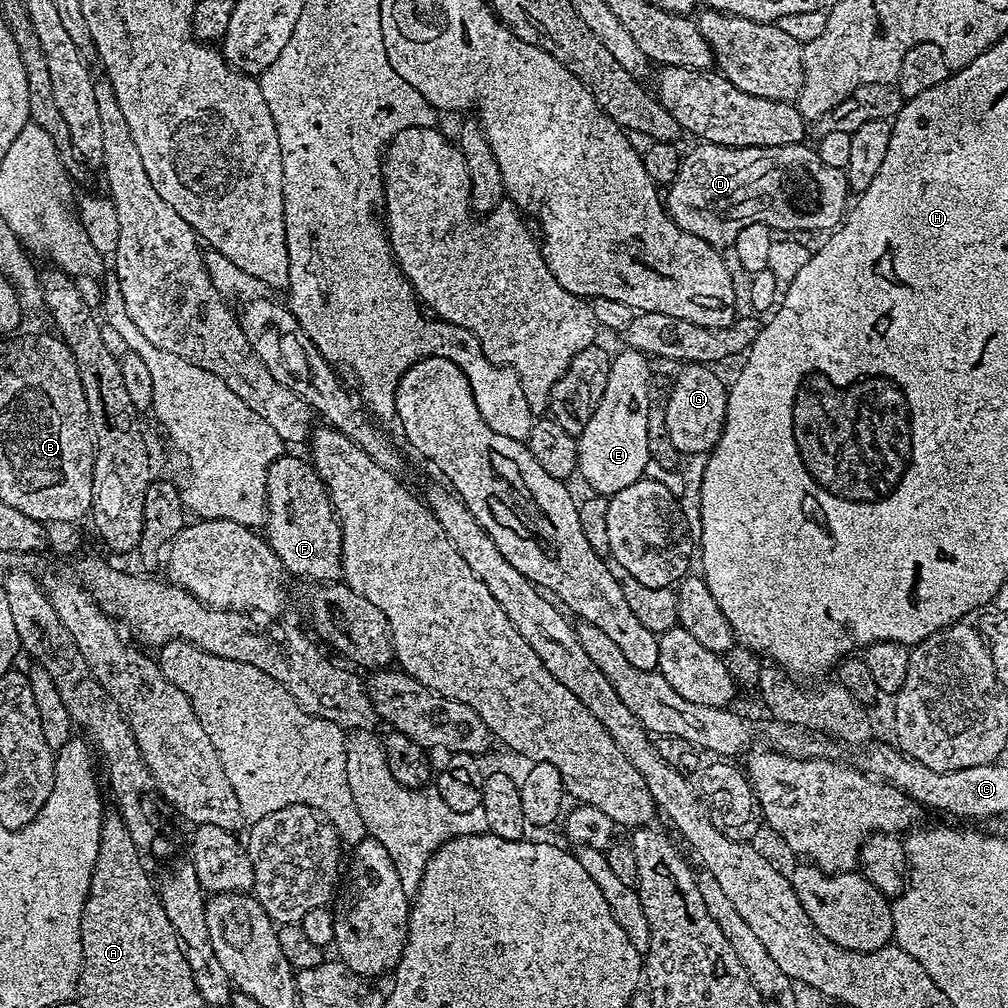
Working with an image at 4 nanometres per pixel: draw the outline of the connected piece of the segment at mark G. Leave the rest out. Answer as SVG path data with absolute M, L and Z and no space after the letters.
M685 363L671 381L668 405L664 411L666 414L666 430L670 434L670 442L674 442L676 449L685 457L700 455L700 457L703 457L711 452L724 429L727 405L728 388L718 382L717 375L714 374L709 365L707 363Z

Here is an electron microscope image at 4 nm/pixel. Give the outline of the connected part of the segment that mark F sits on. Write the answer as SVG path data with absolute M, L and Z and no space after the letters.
M285 454L268 467L264 491L266 524L268 522L266 539L289 577L301 576L311 582L336 582L344 575L340 521L336 518L324 480L305 457L304 460Z

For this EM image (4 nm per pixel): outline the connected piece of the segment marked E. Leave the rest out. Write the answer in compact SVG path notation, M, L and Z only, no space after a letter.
M625 347L622 352L611 357L610 374L606 378L606 390L602 390L602 402L598 410L586 422L586 430L576 441L578 450L578 476L589 484L597 496L613 496L626 486L645 479L648 459L648 407L649 388L654 383L654 373L649 357L643 352Z

